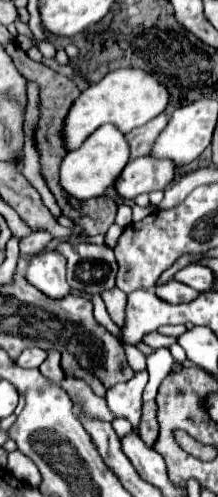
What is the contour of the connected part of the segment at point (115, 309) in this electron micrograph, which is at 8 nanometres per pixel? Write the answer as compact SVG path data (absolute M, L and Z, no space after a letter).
M112 288L110 292L102 292L102 300L106 304L106 310L110 314L110 318L114 320L114 324L118 328L122 328L124 324L124 310L126 310L126 294L118 288Z

